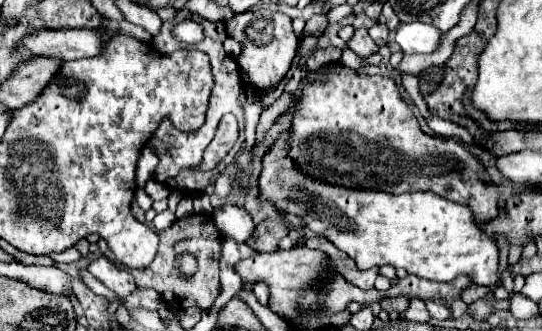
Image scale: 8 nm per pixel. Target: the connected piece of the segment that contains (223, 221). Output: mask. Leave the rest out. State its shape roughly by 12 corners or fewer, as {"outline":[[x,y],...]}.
{"outline":[[235,205],[215,209],[225,237],[245,243],[255,231],[249,213]]}

